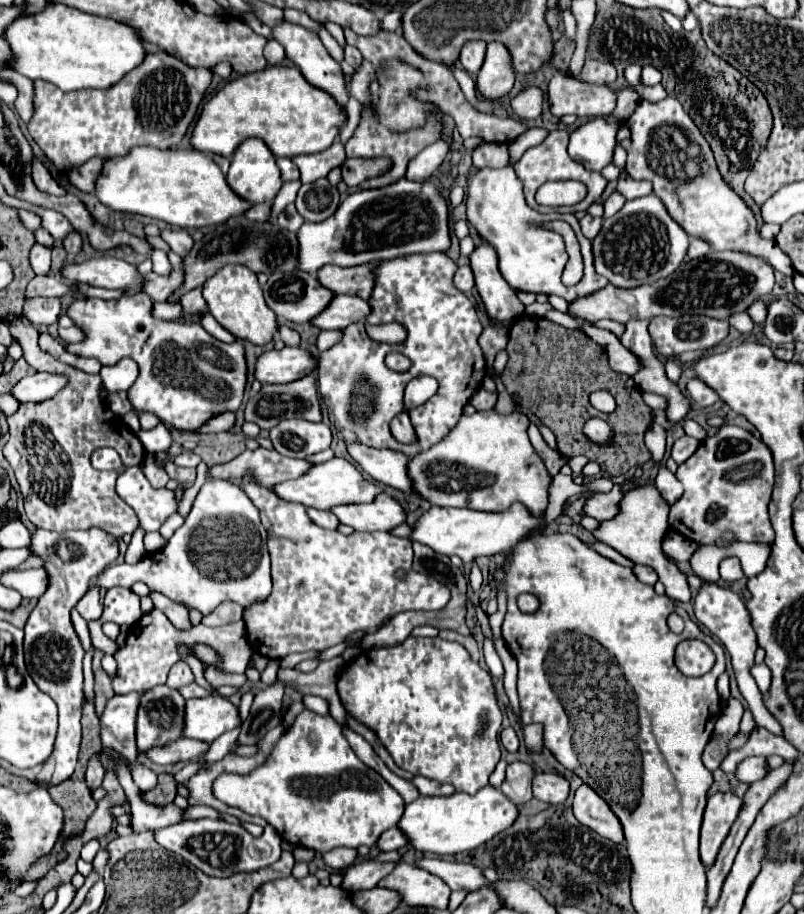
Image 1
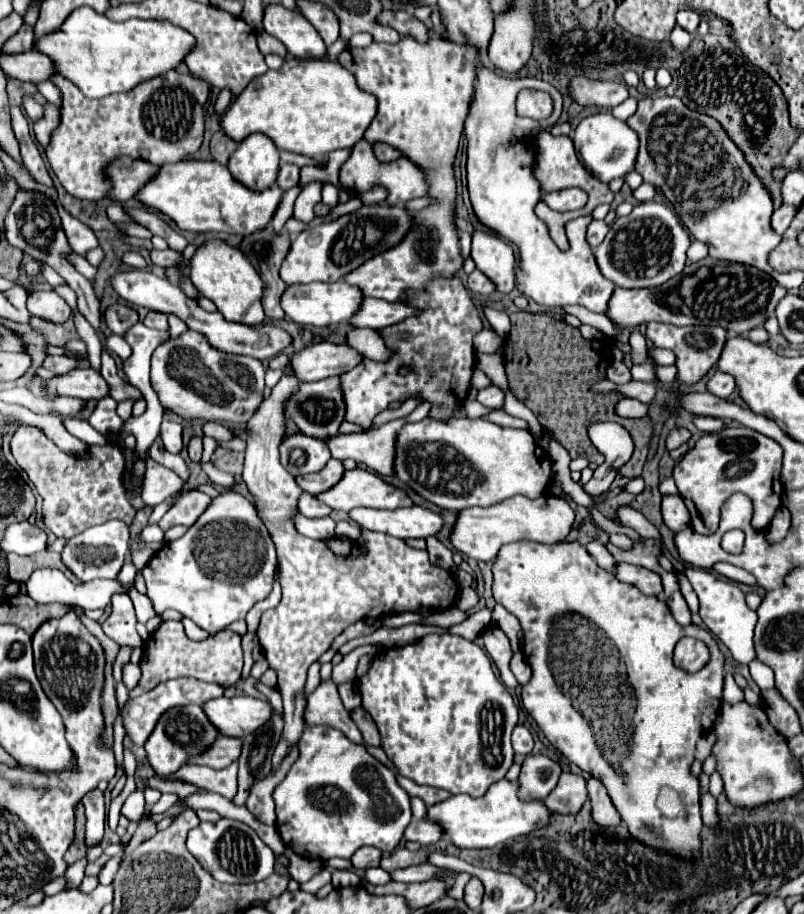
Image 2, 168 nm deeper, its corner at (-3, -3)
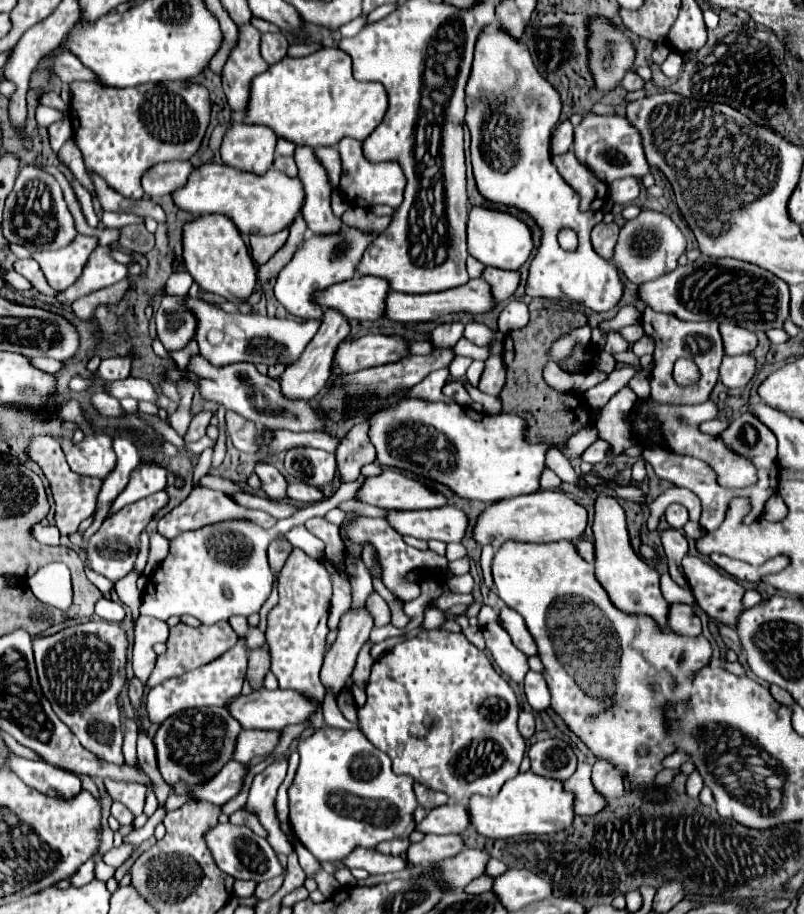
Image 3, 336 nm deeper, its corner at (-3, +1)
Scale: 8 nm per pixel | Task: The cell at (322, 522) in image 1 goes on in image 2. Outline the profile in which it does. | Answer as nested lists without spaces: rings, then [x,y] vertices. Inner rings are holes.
[[[307,491],[301,493],[299,503],[297,503],[297,509],[299,509],[299,513],[303,513],[305,517],[327,517],[327,515],[331,513],[331,509],[329,509],[325,503],[321,503],[315,495],[311,495],[311,493],[307,493]]]

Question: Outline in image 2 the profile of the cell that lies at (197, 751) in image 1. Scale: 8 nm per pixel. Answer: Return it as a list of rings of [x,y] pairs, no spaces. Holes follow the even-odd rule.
[[[221,735],[221,739],[217,739],[217,743],[213,743],[213,747],[209,751],[205,751],[205,755],[201,755],[201,759],[193,759],[193,763],[209,765],[213,769],[225,769],[227,765],[231,765],[233,761],[237,761],[241,757],[241,747],[243,747],[243,739]]]

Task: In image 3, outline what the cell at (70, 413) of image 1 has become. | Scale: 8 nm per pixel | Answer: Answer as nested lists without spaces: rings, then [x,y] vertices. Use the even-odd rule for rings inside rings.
[[[31,435],[27,439],[25,453],[27,453],[29,461],[39,465],[39,469],[43,471],[43,475],[49,481],[49,487],[51,487],[51,493],[53,493],[53,499],[55,499],[55,525],[57,525],[57,529],[65,537],[75,533],[79,523],[95,511],[97,495],[99,495],[99,489],[101,489],[103,481],[101,479],[89,479],[89,477],[83,477],[83,475],[75,475],[69,469],[61,447],[55,445],[53,439],[49,439],[49,435]]]

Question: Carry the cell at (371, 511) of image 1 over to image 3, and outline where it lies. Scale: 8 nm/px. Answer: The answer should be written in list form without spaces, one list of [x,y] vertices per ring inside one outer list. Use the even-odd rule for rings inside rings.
[[[447,505],[429,511],[387,511],[387,521],[401,535],[411,535],[415,539],[425,539],[425,541],[437,539],[443,543],[459,543],[467,527],[465,513],[457,507],[447,507]]]

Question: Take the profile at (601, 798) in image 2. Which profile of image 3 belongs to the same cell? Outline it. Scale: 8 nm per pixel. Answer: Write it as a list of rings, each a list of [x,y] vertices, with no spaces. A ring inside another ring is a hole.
[[[595,761],[591,781],[595,791],[605,795],[605,799],[619,799],[625,793],[621,773],[613,769],[613,765],[607,761]]]

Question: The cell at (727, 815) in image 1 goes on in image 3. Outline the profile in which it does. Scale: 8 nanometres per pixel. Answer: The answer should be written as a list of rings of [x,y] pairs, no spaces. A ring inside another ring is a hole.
[[[693,771],[691,775],[689,775],[689,779],[687,779],[687,795],[699,795],[701,793],[701,789],[703,789],[703,779],[701,779],[701,775],[697,773],[697,771]]]

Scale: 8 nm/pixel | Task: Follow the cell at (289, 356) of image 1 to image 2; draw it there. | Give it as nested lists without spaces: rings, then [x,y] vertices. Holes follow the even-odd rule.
[[[323,341],[293,353],[289,365],[301,381],[321,381],[351,371],[363,359],[365,357],[349,345],[335,345]]]

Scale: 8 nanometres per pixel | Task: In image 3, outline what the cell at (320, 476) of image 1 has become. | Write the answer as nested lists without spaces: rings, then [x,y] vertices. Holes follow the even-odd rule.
[[[385,469],[381,475],[363,477],[355,499],[381,509],[433,509],[445,505],[443,495],[391,469]]]

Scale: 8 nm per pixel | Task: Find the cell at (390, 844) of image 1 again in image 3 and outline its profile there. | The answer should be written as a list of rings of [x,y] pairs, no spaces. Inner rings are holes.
[[[447,803],[441,807],[431,809],[421,823],[417,823],[415,831],[427,835],[427,833],[437,833],[437,835],[455,835],[461,833],[469,827],[469,813],[467,807],[461,803]]]

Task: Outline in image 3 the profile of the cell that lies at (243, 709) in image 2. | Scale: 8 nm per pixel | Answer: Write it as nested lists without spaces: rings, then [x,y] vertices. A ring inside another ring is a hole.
[[[265,687],[249,693],[249,695],[239,695],[235,697],[229,705],[227,711],[233,715],[233,719],[237,719],[241,723],[243,729],[283,729],[285,725],[291,723],[303,723],[313,711],[315,711],[315,703],[311,703],[309,699],[305,699],[303,695],[295,693],[295,691],[269,691]]]

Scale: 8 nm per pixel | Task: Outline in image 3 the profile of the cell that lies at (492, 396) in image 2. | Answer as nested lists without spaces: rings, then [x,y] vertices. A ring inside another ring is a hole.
[[[493,343],[491,357],[485,361],[485,371],[479,381],[479,389],[493,397],[497,397],[501,393],[501,387],[505,385],[505,363],[501,359],[501,353],[503,353],[503,345]]]

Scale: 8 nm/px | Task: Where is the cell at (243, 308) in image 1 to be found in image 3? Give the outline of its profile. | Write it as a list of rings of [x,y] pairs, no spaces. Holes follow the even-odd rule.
[[[203,215],[183,227],[183,263],[193,281],[235,305],[245,305],[257,285],[255,263],[233,223],[225,215]]]

